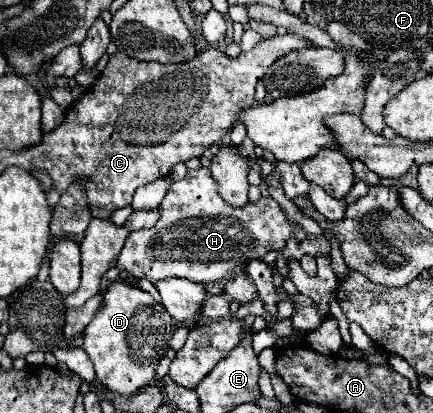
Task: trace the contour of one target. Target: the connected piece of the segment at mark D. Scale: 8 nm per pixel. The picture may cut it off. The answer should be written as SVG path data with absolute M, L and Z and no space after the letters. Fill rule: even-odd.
M123 280L109 282L103 294L103 306L95 312L93 320L85 328L83 350L89 354L97 380L117 394L135 394L145 384L153 382L159 360L169 350L173 332L173 318L155 302L155 298Z

